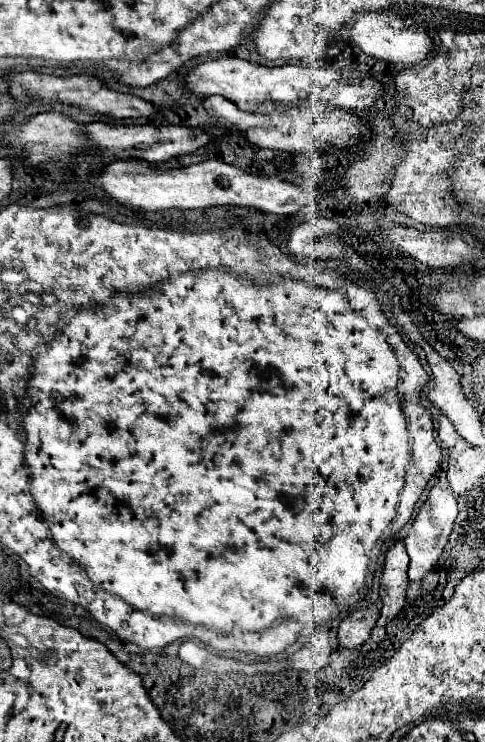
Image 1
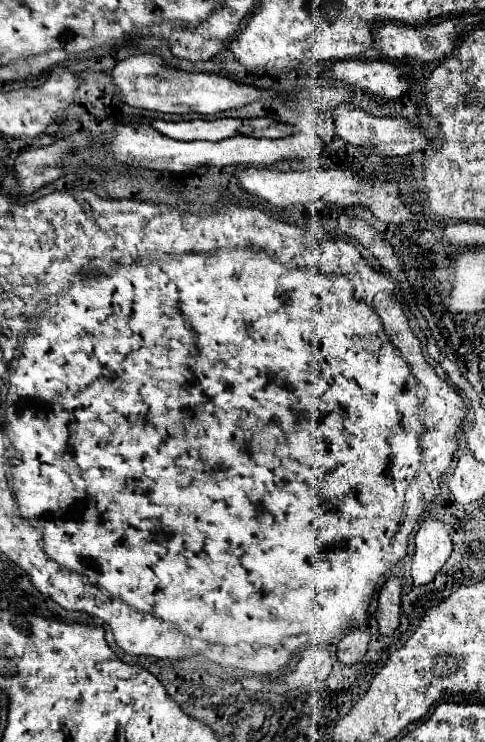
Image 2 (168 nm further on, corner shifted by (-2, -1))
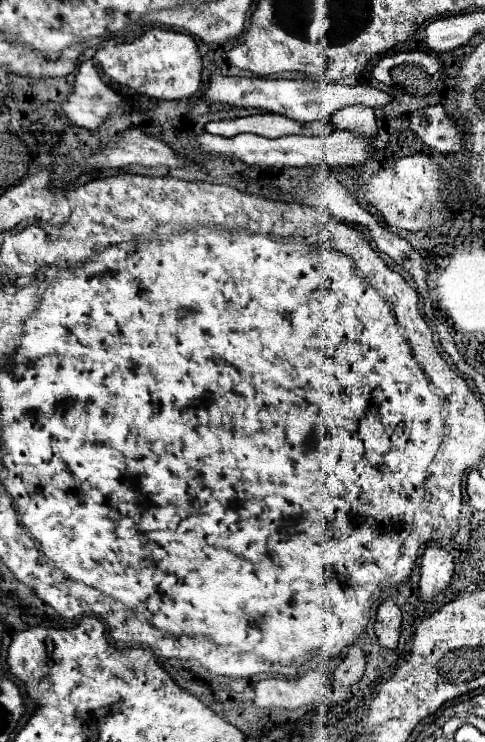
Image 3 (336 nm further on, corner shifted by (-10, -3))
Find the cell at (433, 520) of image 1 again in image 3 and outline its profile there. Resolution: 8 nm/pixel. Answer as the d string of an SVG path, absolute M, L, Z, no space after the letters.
M430 546L424 550L420 564L420 594L424 600L442 592L454 574L454 556L444 550Z

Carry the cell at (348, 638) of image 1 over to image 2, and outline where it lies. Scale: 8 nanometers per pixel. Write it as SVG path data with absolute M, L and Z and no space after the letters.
M354 630L350 634L346 634L340 642L338 642L338 660L342 664L356 664L364 658L366 648L370 642L370 634L366 630Z

